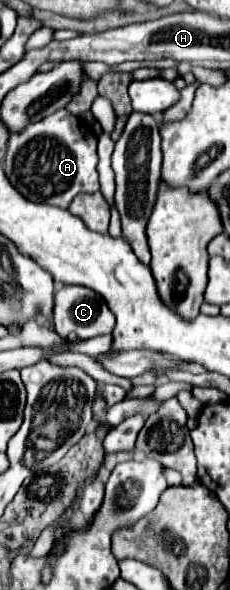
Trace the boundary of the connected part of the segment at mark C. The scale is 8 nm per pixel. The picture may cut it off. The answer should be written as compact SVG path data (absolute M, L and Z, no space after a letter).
M68 285L56 291L52 323L60 337L76 333L80 339L90 339L96 335L110 335L116 319L96 291Z

